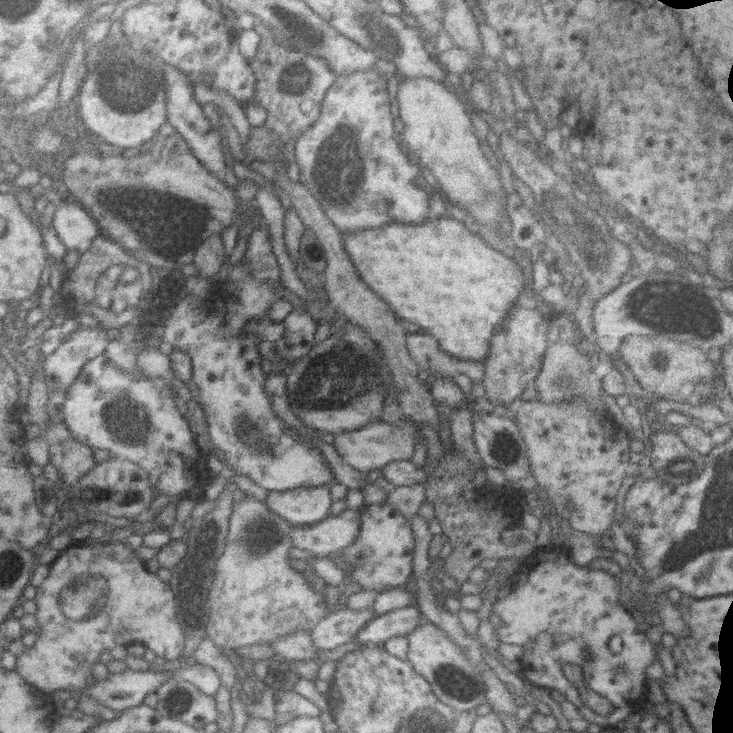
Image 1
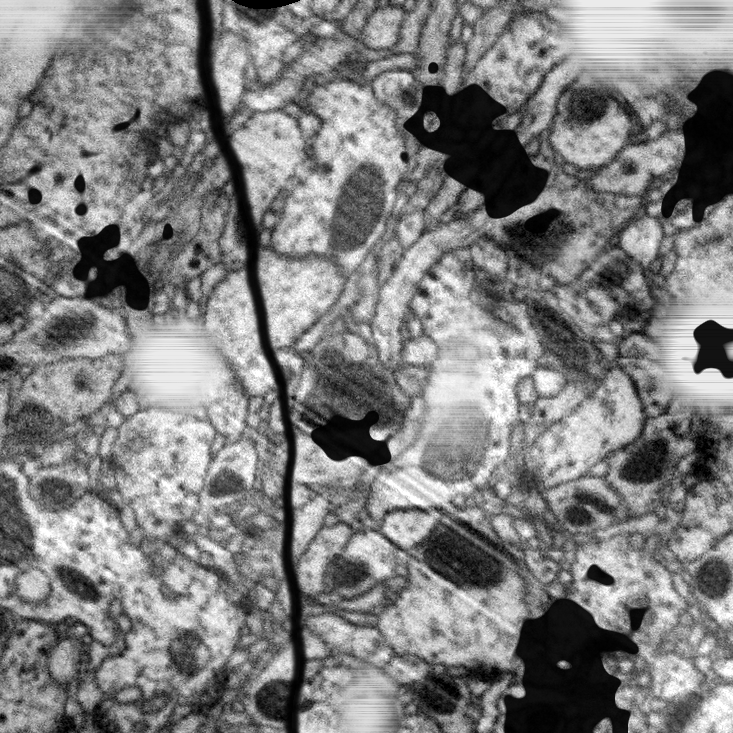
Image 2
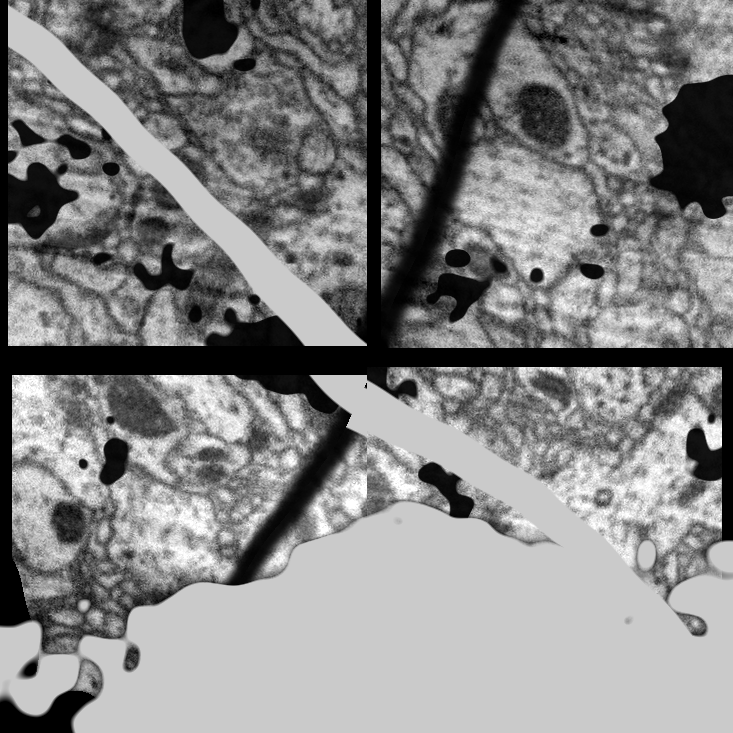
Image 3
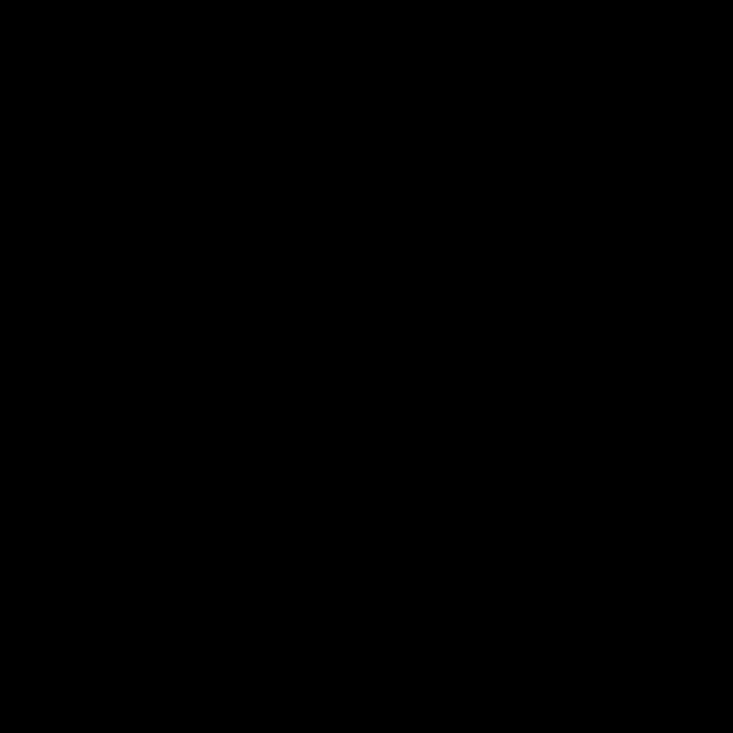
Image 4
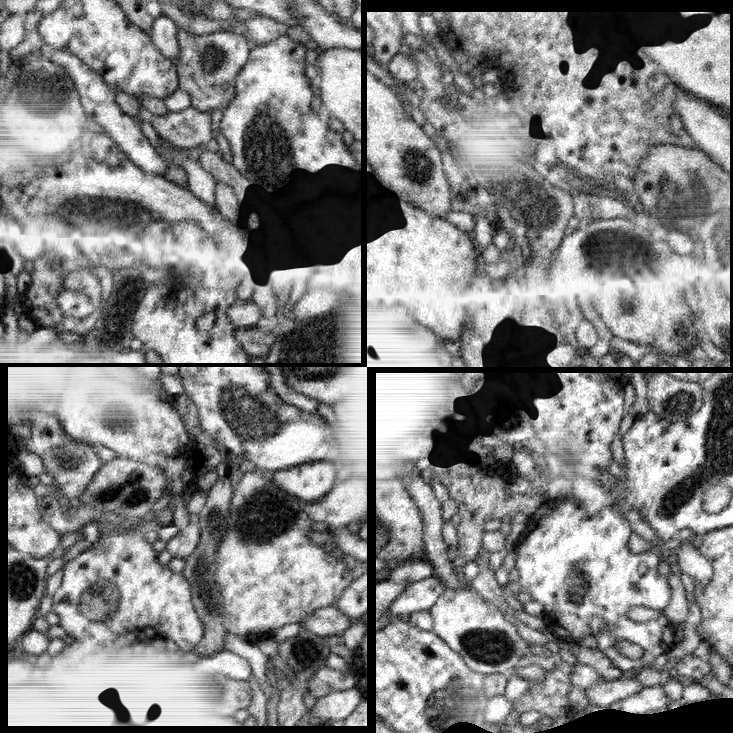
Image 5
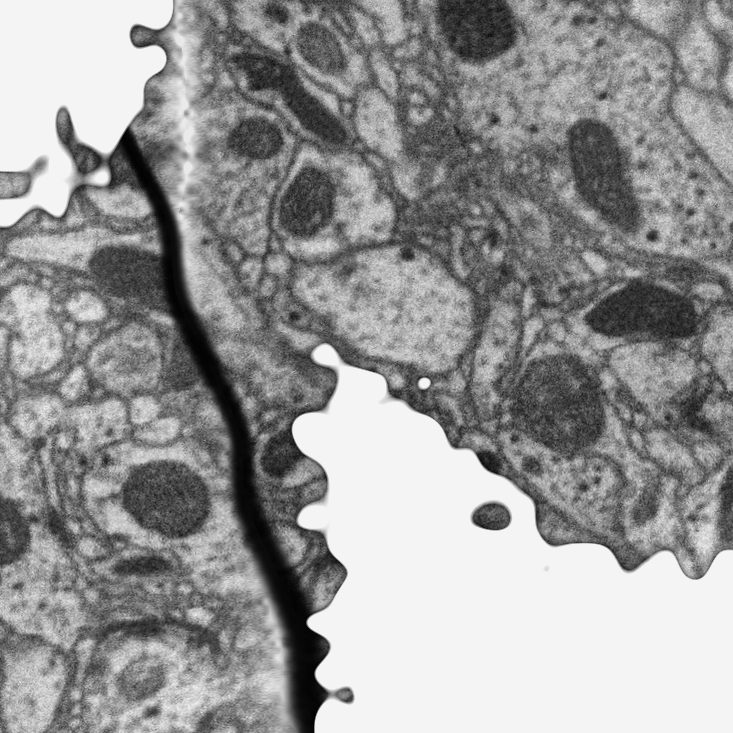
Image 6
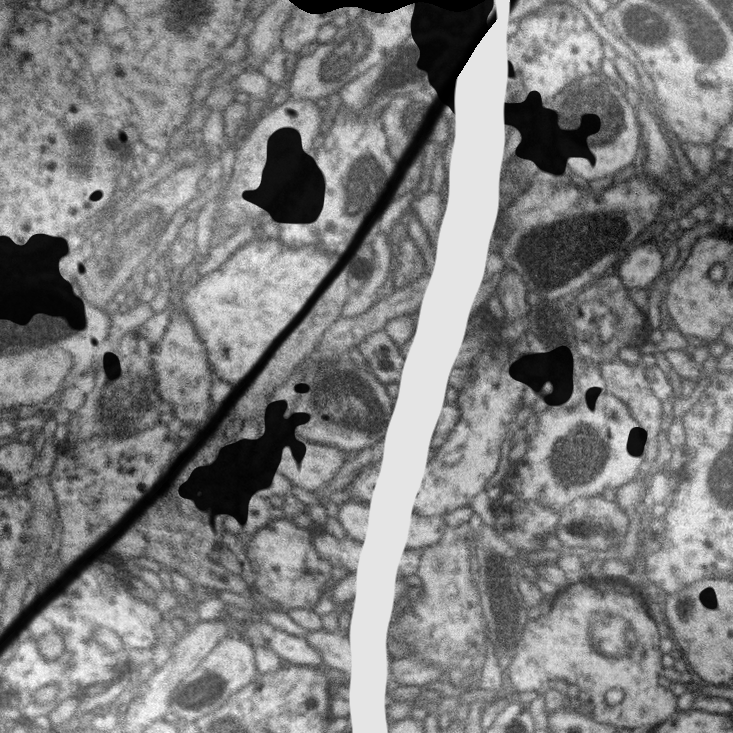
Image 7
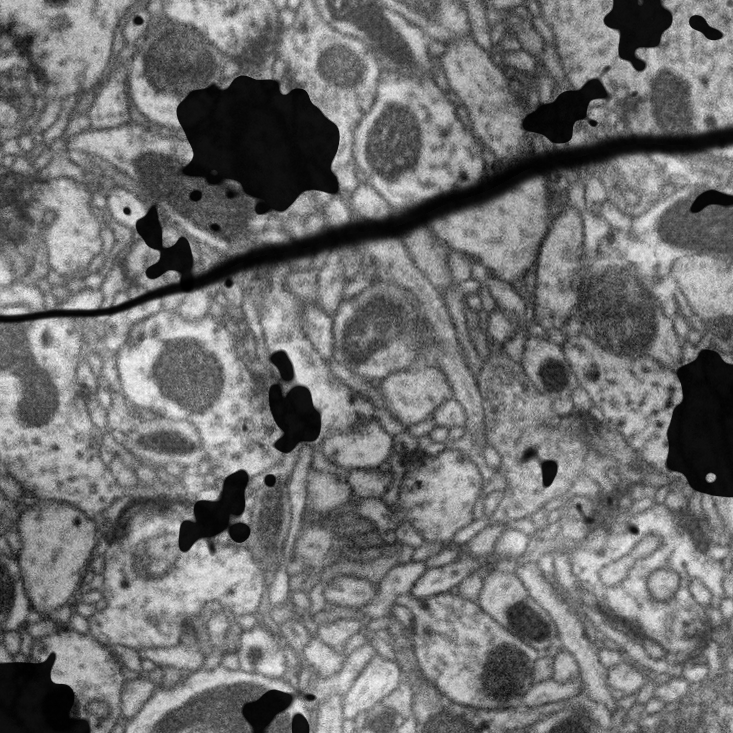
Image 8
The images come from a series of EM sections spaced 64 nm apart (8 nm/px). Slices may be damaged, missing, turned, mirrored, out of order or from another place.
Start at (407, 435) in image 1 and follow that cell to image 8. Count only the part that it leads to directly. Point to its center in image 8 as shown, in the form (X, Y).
(412, 397)

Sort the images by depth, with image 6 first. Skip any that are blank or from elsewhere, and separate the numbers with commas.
6, 8, 7, 1, 5, 2, 3

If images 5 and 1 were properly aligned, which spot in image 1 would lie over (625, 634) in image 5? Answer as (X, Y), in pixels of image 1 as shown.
(598, 689)

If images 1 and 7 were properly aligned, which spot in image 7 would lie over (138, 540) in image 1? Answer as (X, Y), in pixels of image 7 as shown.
(562, 575)

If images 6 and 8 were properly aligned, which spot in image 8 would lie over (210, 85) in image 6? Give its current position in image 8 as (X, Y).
(297, 8)

